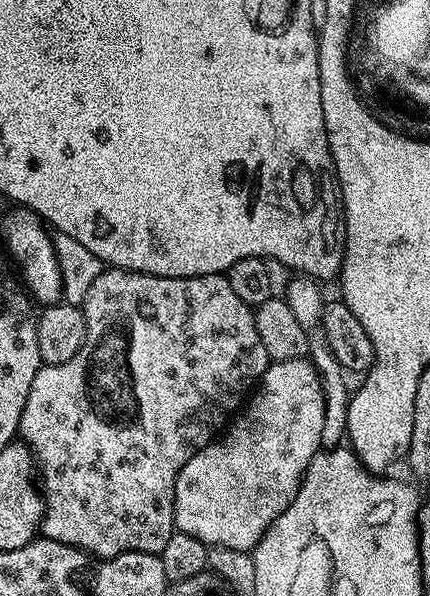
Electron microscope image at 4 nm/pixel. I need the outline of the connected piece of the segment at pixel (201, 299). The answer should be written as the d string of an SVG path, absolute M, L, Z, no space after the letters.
M106 268L98 280L90 284L82 309L86 320L86 340L82 340L82 348L78 348L78 353L71 360L66 360L66 364L41 365L38 376L34 376L34 384L30 384L26 408L22 408L18 434L32 452L38 467L38 485L44 496L44 518L40 521L39 533L50 540L84 550L94 558L113 558L135 550L159 556L166 548L166 540L170 540L174 532L174 484L178 480L178 472L182 472L186 460L213 441L225 423L241 409L246 395L266 372L270 359L266 348L262 348L262 340L258 340L253 307L238 300L224 274L163 278L133 270Z

